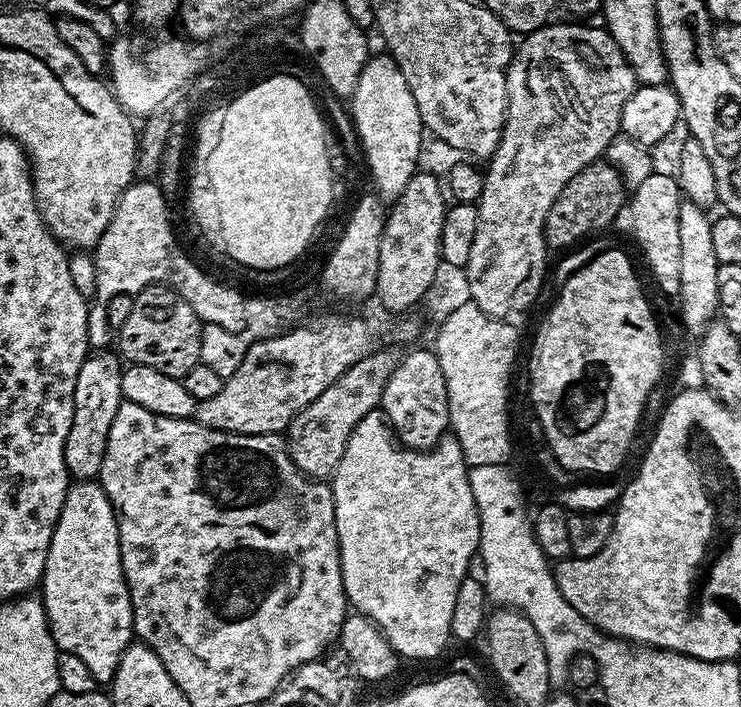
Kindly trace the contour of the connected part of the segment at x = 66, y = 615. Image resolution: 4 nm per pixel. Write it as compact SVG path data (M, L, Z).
M81 480L69 487L62 514L56 523L54 538L44 567L42 599L48 615L48 628L60 652L75 654L94 674L97 685L111 685L118 670L118 662L129 644L133 643L132 603L130 590L124 581L120 557L120 535L116 525L116 511L104 488L96 480Z

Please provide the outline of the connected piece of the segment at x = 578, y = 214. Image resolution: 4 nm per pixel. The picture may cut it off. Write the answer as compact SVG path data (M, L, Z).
M609 162L587 164L581 172L574 174L570 182L558 194L554 206L548 211L548 221L544 227L544 241L549 249L571 249L575 240L583 241L593 234L600 234L603 228L608 228L616 220L616 215L626 208L626 183L619 170Z

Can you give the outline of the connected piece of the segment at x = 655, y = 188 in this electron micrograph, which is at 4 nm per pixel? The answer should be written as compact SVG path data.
M654 170L646 179L635 187L628 206L628 215L632 220L634 234L644 251L644 260L656 279L656 284L672 298L680 295L680 269L682 242L679 237L679 210L684 199L675 175Z

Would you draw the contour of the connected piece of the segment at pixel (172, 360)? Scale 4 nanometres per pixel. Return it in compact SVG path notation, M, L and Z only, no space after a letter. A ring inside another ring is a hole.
M151 284L133 295L134 302L126 322L119 328L119 355L128 364L141 364L182 378L200 363L200 330L198 314L167 284Z

